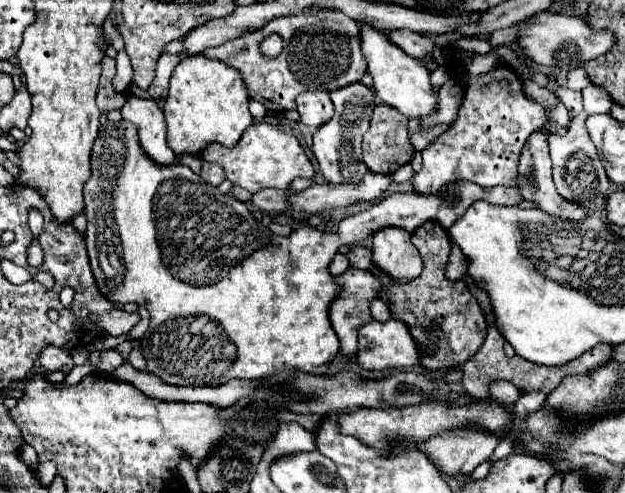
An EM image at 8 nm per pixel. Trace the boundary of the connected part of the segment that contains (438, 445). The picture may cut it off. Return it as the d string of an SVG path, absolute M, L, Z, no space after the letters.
M475 427L453 429L425 441L419 449L429 455L433 465L445 475L471 475L477 465L489 459L495 451L497 435Z

